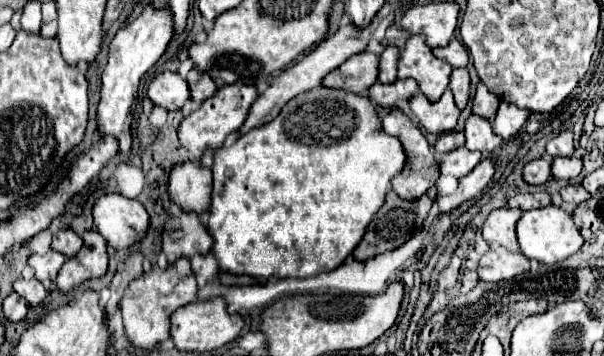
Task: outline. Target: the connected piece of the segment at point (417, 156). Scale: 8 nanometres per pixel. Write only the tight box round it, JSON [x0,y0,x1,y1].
[382,110,440,200]

